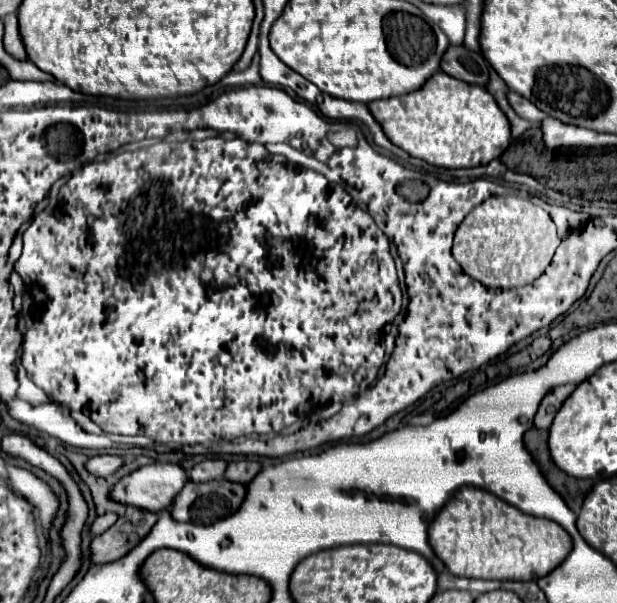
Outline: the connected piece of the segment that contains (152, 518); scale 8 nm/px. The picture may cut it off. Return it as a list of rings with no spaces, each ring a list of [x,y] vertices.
[[[128,509],[124,517],[106,529],[102,535],[94,537],[90,543],[90,563],[112,563],[124,557],[130,549],[134,549],[156,523],[156,513]]]

